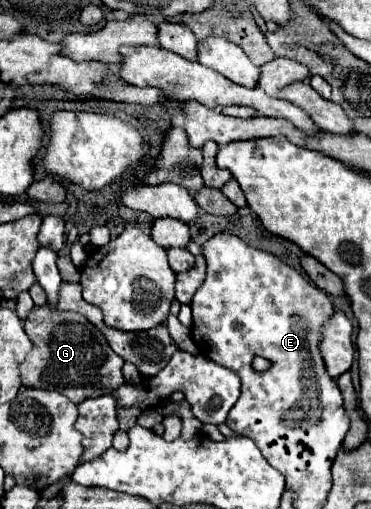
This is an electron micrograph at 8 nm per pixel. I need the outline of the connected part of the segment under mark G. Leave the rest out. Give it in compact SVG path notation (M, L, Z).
M35 307L25 319L25 333L33 341L31 355L21 363L21 381L25 387L59 391L73 403L113 395L123 383L123 359L113 353L101 329L79 313L55 313L47 307Z

